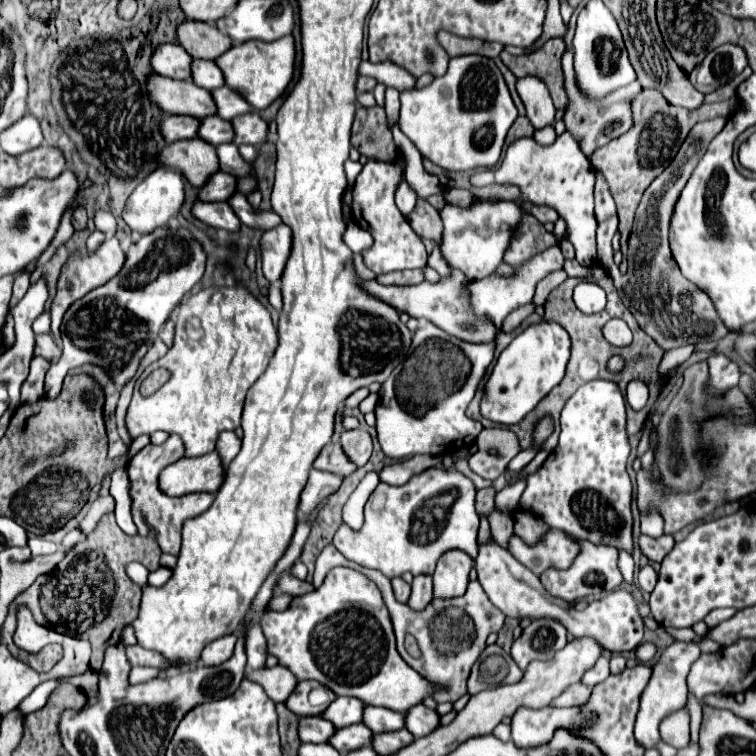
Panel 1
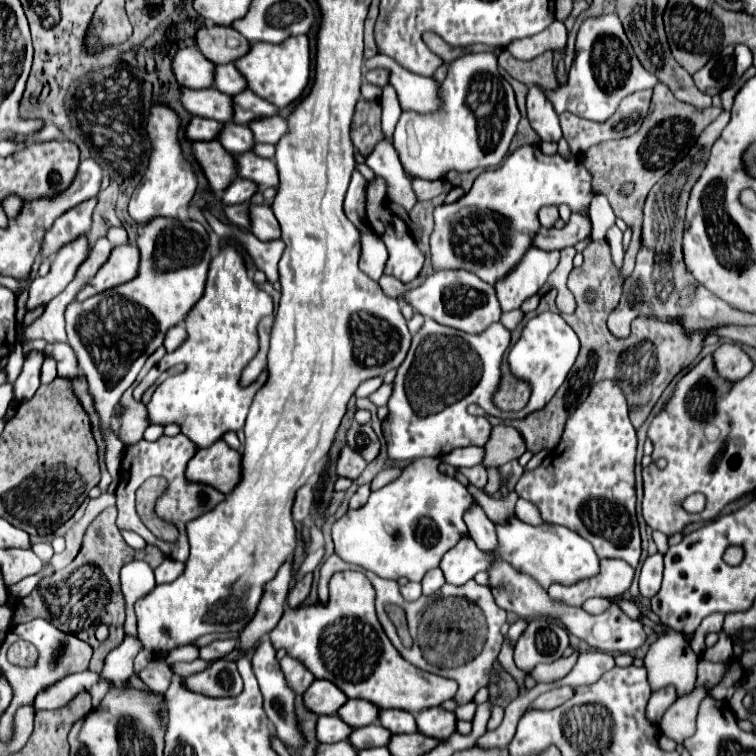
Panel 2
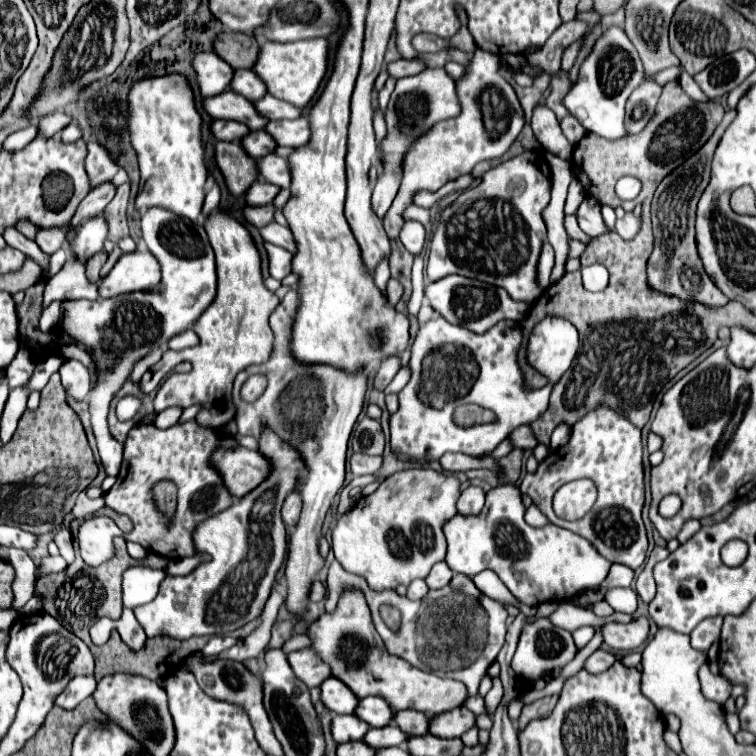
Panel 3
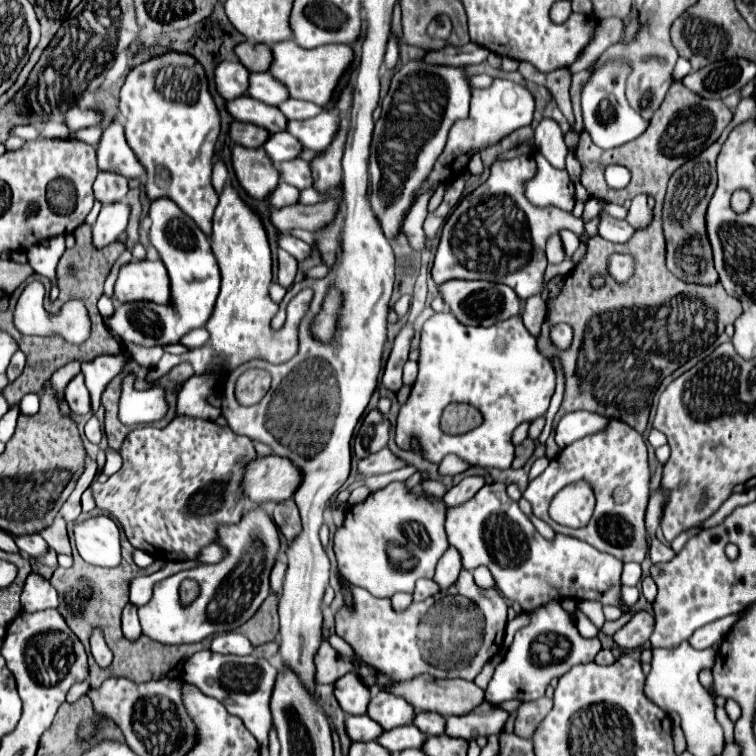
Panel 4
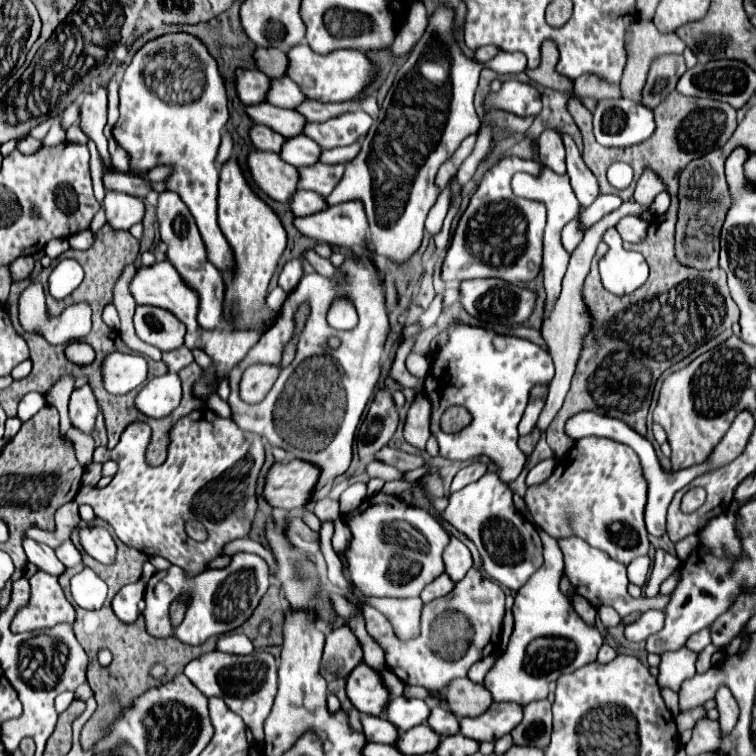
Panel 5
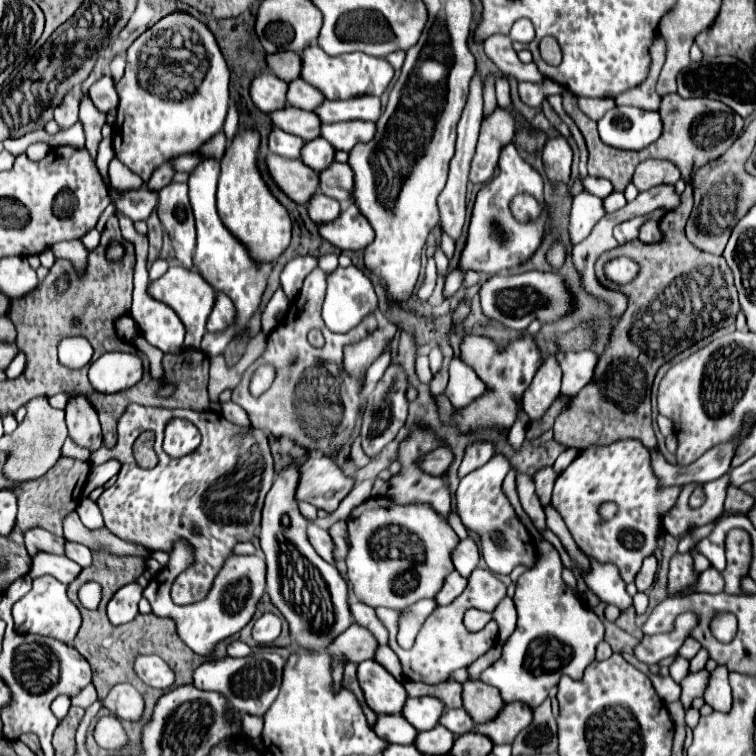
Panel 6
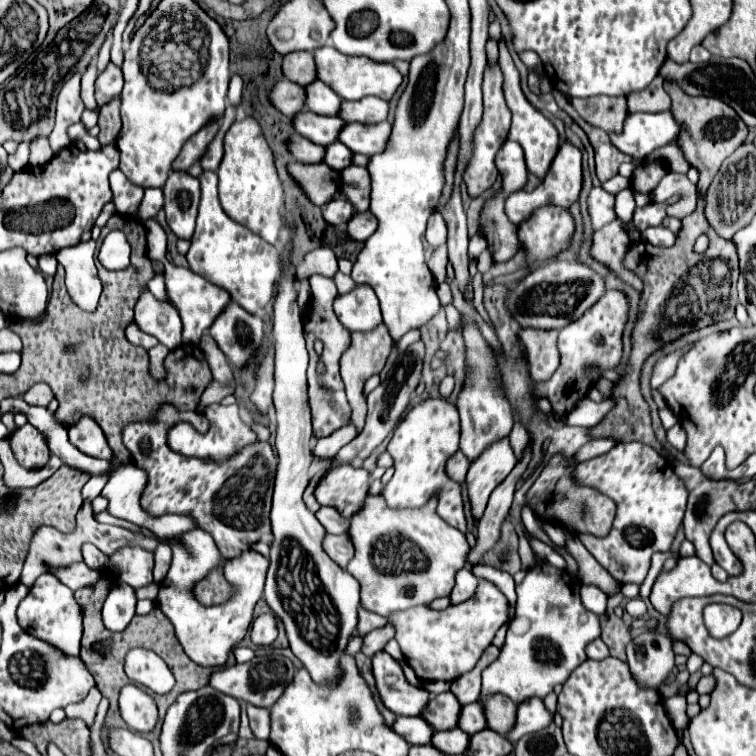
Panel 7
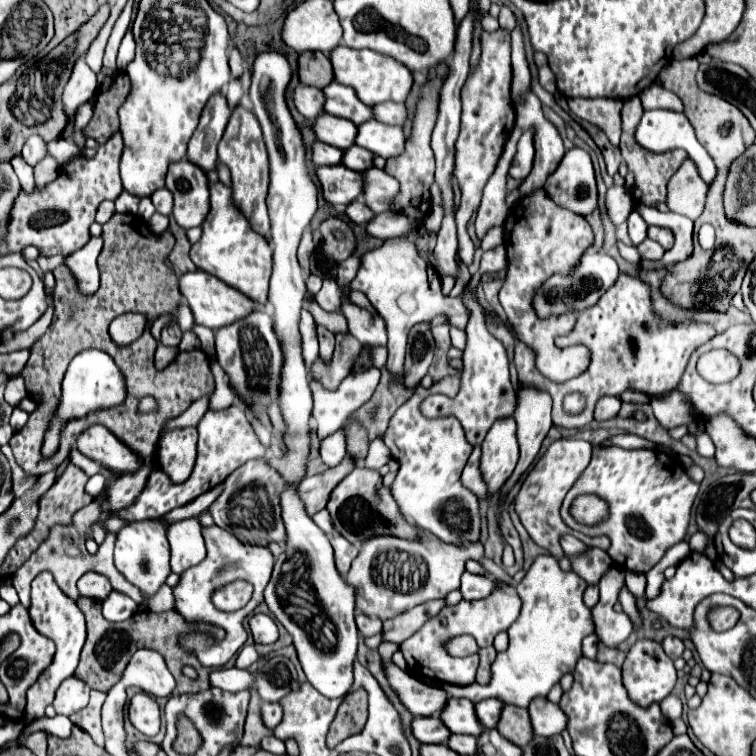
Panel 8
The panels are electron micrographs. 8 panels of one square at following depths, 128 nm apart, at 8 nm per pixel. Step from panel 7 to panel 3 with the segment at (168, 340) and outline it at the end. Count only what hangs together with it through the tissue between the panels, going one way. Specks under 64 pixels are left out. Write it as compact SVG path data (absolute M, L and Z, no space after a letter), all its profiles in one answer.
M150 208L142 216L142 238L150 252L162 266L162 282L156 292L132 292L108 300L66 300L62 302L60 326L76 340L82 342L92 358L98 362L98 380L90 394L92 428L98 442L102 466L108 476L116 476L122 464L122 444L108 432L108 406L114 394L122 388L132 372L136 360L144 358L152 348L168 344L170 338L194 326L198 316L216 298L216 264L214 252L208 244L206 230L188 218L174 216L164 208Z

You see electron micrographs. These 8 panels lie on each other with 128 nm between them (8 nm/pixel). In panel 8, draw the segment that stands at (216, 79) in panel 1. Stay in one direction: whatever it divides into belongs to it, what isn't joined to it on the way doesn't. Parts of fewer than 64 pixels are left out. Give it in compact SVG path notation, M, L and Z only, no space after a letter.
M332 82L328 88L324 88L324 94L326 94L326 104L324 104L324 110L328 114L334 114L334 116L340 116L340 118L346 118L346 120L352 120L356 126L358 124L364 124L368 120L374 120L374 110L372 106L364 104L354 88L348 88L344 84L338 84L338 82Z

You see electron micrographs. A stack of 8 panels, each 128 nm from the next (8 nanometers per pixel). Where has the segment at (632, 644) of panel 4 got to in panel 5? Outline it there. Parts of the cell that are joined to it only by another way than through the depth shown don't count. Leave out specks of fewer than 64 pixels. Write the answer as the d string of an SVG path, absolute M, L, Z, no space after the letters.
M648 610L648 612L644 612L636 622L626 626L626 632L624 632L626 638L632 640L632 642L642 642L650 634L660 632L660 628L664 626L664 616L666 616L664 610Z

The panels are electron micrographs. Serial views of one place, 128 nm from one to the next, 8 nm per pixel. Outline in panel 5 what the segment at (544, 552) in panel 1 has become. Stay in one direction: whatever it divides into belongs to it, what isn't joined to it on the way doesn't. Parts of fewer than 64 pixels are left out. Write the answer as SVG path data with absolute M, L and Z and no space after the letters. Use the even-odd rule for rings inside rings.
M486 472L480 480L450 494L450 504L444 518L476 544L486 576L514 592L524 586L526 580L542 566L540 536L528 518L520 516L516 510L512 490L500 480L498 472ZM572 536L572 538L564 538L564 540L558 540L560 542L560 548L564 552L564 574L570 578L574 590L578 594L582 594L592 606L612 606L622 618L628 616L628 614L634 614L634 612L646 612L650 608L660 608L664 610L668 600L670 600L670 594L656 594L654 598L632 598L626 590L628 586L628 578L626 578L626 566L612 560L608 554L584 544L584 540Z

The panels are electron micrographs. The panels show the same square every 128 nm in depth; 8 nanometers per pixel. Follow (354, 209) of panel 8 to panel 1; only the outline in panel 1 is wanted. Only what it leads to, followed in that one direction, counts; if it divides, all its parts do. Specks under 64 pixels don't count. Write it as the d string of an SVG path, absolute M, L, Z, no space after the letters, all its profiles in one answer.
M216 172L204 190L200 190L200 200L204 202L228 202L236 194L238 180L226 172Z

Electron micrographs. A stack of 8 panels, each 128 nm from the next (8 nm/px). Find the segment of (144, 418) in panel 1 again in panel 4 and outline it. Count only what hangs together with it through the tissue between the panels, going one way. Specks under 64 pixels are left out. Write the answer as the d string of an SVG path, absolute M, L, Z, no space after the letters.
M226 186L214 212L212 230L214 232L210 242L220 266L222 288L216 300L214 314L206 324L206 330L210 332L210 342L182 356L164 354L154 370L170 370L182 362L190 362L196 374L204 374L212 368L228 374L232 368L252 358L264 358L272 364L288 362L298 352L298 334L274 332L270 328L270 320L278 312L278 304L274 304L268 296L268 288L272 282L272 250L264 222L232 186Z

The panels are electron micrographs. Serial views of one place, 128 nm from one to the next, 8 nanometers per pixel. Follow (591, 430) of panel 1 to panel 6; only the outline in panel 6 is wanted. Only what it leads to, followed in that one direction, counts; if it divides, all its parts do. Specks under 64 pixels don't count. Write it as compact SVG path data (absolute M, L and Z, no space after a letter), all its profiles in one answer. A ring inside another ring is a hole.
M620 440L610 446L588 446L580 452L580 456L568 466L556 480L554 492L552 492L552 506L560 512L564 518L572 538L576 544L592 556L600 564L614 564L620 570L620 576L626 584L634 582L636 574L640 572L640 564L646 556L654 554L658 548L658 540L664 536L664 526L662 518L664 514L676 504L680 496L682 486L662 486L658 476L652 470L650 464L650 450L644 448L638 440ZM602 502L616 502L618 504L618 514L604 522L598 516L598 506Z

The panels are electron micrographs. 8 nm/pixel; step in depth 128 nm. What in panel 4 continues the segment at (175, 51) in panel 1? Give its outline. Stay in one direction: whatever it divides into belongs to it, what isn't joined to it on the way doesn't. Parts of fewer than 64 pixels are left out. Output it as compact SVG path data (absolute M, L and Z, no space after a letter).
M222 62L216 68L216 88L226 100L236 100L248 92L250 72L240 62Z

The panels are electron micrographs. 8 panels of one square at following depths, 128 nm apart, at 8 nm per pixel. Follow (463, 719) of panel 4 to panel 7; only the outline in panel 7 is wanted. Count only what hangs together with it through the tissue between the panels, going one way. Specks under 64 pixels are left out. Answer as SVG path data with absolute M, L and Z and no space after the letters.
M528 698L518 706L518 718L514 730L506 736L510 742L516 742L524 734L534 734L548 728L554 722L554 714L544 706L540 698Z

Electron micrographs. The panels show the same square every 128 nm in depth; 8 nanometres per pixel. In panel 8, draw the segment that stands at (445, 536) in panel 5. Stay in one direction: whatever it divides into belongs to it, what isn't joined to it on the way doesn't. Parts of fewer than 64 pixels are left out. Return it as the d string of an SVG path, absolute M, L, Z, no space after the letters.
M420 530L420 540L400 540L394 536L380 536L362 544L360 554L352 562L346 582L356 590L356 608L372 618L390 620L406 610L424 604L434 598L446 598L448 592L460 588L460 576L464 574L466 560L482 560L484 546L468 544L468 548L456 548L444 544L430 532Z

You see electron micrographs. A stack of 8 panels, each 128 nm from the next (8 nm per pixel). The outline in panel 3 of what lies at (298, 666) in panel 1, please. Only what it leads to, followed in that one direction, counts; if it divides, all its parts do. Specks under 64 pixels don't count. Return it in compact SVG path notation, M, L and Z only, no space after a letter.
M348 590L344 598L340 598L336 612L322 614L310 626L308 636L312 638L312 648L326 664L330 664L332 674L340 678L358 698L382 696L394 710L418 710L428 716L460 708L468 698L468 690L462 682L420 672L406 660L388 656L388 652L384 652L384 644L380 644L380 636L376 636L376 630L372 628L372 618L368 606L364 604L364 596L356 590Z

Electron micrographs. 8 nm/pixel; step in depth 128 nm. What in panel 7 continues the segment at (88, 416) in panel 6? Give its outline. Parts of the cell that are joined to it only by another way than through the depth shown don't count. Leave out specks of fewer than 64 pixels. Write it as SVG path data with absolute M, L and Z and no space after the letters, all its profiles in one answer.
M84 416L76 424L68 428L70 432L70 442L84 454L92 458L104 458L104 460L114 460L114 452L110 450L106 436L98 424L94 424L92 418Z

